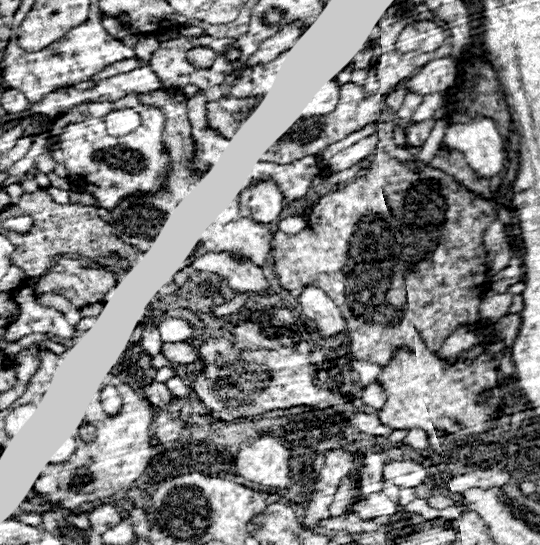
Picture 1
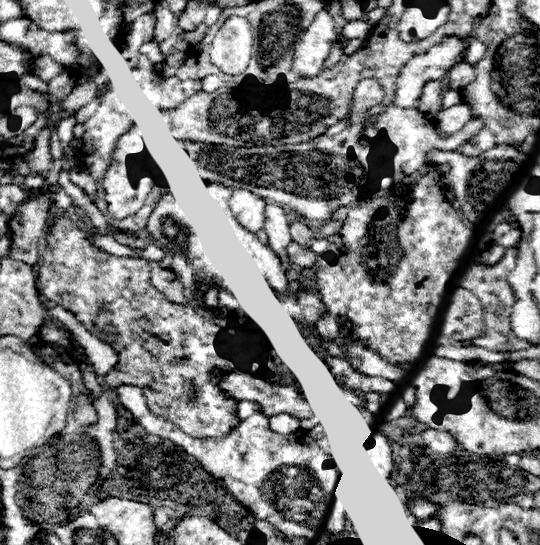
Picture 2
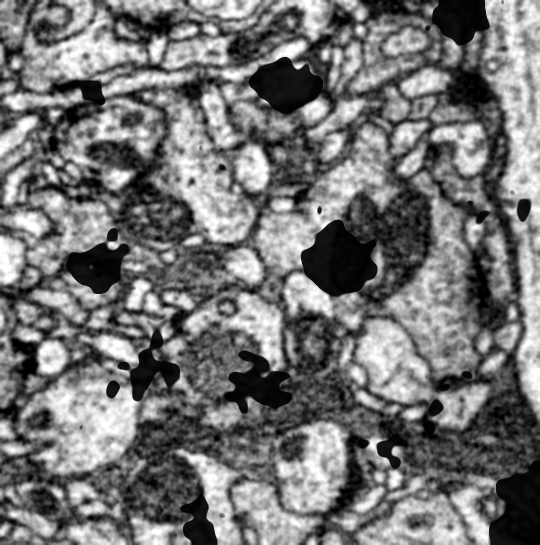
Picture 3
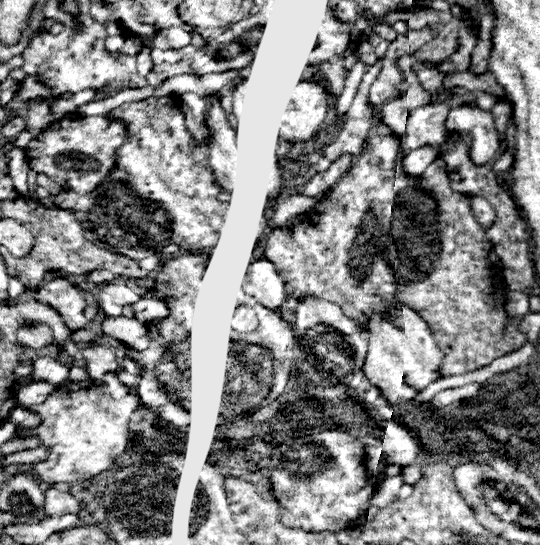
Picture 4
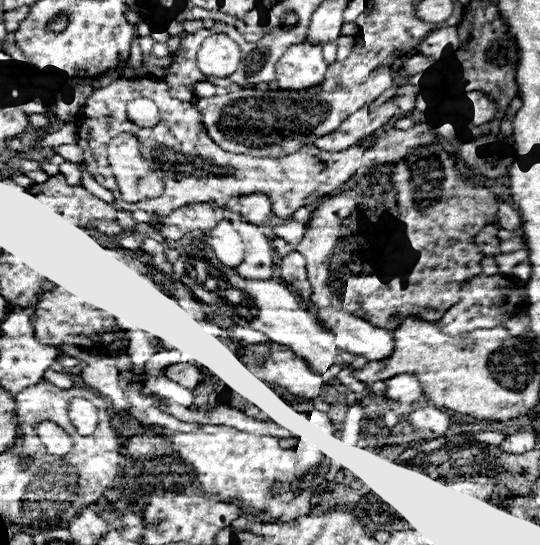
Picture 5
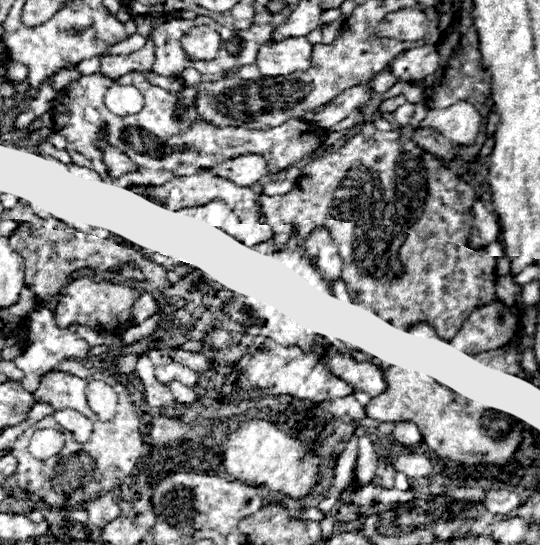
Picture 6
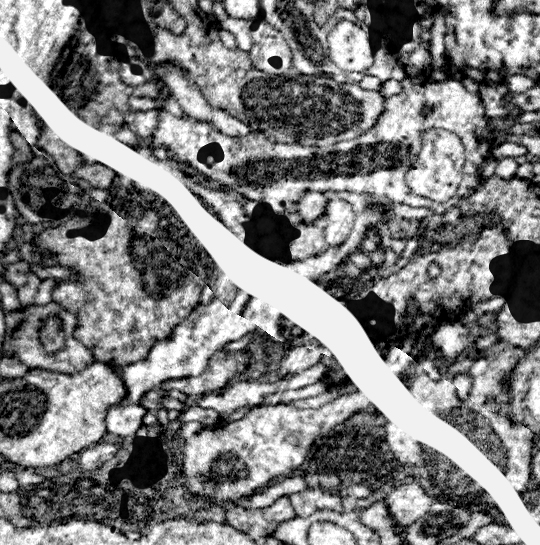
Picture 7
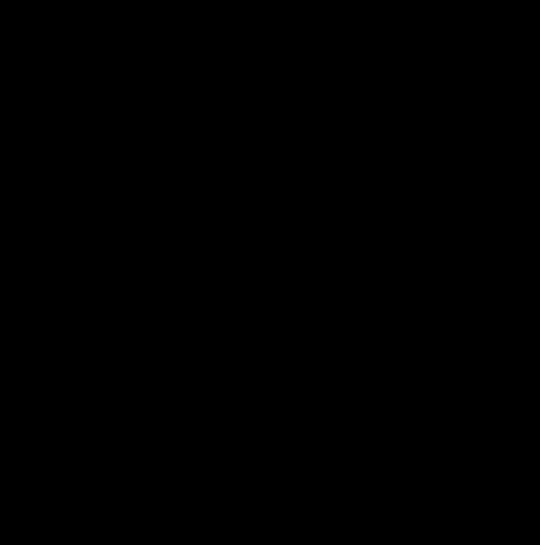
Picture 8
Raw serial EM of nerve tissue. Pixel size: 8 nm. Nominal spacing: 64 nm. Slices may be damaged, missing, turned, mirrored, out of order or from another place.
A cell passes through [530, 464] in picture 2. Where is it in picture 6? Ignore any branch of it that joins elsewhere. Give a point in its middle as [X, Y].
[500, 502]

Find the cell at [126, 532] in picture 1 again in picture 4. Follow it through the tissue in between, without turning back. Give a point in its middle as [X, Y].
[26, 534]

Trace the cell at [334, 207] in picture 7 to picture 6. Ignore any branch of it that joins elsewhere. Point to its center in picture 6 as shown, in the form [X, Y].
[216, 220]

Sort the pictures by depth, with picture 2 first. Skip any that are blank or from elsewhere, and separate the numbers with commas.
2, 7, 5, 6, 1, 3, 4

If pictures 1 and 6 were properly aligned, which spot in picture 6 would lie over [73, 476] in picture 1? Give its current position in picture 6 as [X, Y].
[65, 469]

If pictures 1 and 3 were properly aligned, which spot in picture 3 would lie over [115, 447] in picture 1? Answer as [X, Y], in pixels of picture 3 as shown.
[99, 423]

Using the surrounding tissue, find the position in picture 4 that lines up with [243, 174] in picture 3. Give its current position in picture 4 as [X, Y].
[225, 184]

